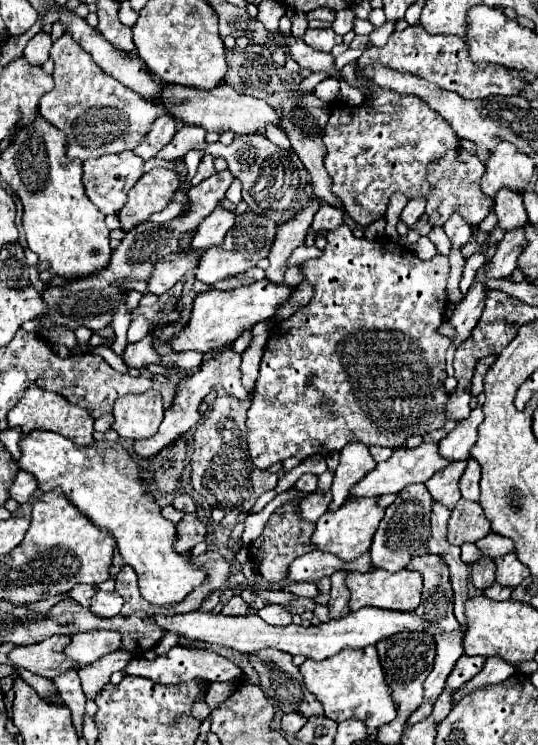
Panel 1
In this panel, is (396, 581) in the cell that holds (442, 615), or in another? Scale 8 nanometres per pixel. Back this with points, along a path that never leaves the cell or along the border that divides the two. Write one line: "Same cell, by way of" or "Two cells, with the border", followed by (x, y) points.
Two cells, with the border (406, 569), (418, 571), (423, 576), (421, 604), (414, 611)

